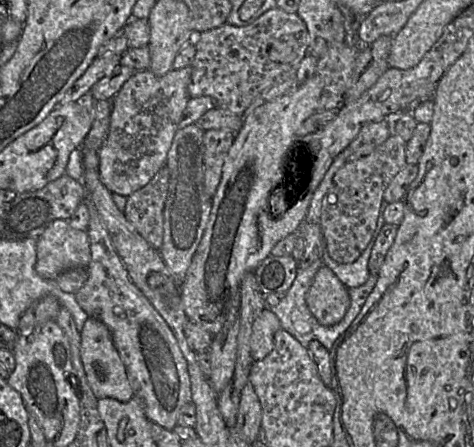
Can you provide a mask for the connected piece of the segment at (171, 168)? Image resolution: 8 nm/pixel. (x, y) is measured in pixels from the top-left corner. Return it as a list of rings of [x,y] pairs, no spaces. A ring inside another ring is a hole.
[[[196,124],[177,129],[167,153],[164,166],[151,181],[127,197],[124,216],[154,249],[158,250],[175,281],[182,281],[192,257],[203,237],[212,207],[212,198],[221,180],[225,157],[234,141],[235,133],[229,130],[202,130]]]

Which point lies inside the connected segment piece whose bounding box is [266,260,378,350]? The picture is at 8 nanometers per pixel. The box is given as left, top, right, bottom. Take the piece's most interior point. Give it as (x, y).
(294, 316)

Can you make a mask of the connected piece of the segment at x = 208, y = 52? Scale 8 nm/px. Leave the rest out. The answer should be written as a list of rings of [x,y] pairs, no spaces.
[[[276,7],[244,27],[224,23],[198,34],[193,44],[196,53],[189,96],[210,96],[218,108],[244,118],[246,109],[264,91],[278,82],[296,79],[298,65],[309,53],[310,37],[306,24],[296,13]]]

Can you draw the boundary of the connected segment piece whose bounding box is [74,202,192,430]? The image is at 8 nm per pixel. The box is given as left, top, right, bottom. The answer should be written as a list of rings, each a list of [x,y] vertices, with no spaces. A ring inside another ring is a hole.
[[[91,202],[86,203],[90,213],[86,232],[91,261],[86,267],[87,281],[74,294],[75,298],[89,317],[109,328],[128,381],[148,421],[173,430],[178,425],[181,409],[192,403],[187,361],[169,325],[130,279],[98,211]]]

